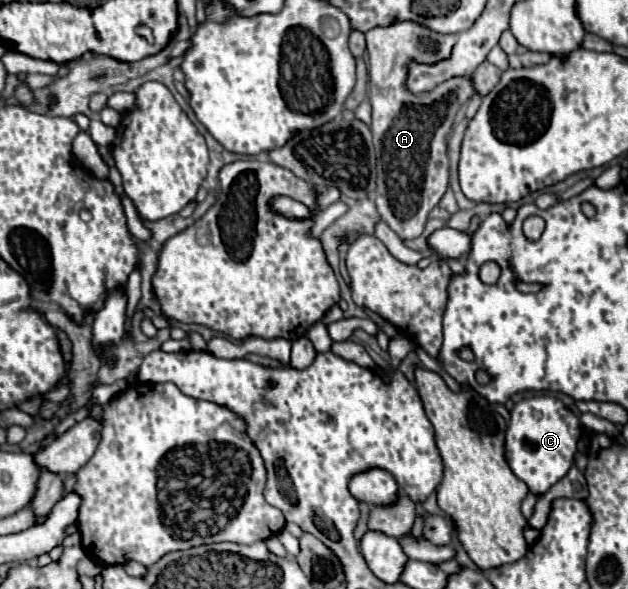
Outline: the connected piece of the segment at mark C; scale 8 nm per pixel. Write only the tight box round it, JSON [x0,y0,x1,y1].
[506,397,582,495]

